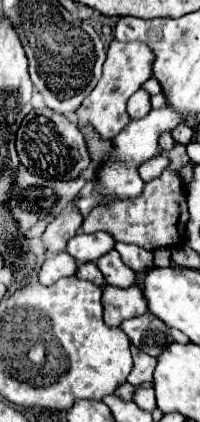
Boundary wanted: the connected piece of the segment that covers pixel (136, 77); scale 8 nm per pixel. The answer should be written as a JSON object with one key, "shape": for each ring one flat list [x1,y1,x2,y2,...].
{"shape":[[114,38,107,51,104,74,98,86,90,92,90,96,82,102,82,106,76,112,78,128,82,130,84,126,92,126,96,128,96,134,104,140,116,138,116,134,120,134,120,130,124,130,124,126,130,122,130,116,126,112,126,102,152,76,152,62,154,54,152,48,148,48,148,44,120,42]]}

